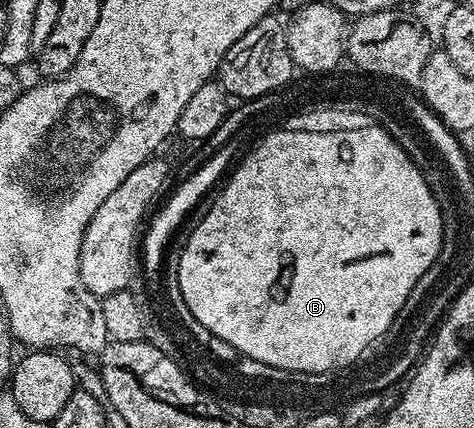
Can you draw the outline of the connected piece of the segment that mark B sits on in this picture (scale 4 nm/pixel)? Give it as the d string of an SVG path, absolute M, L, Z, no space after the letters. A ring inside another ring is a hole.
M368 127L360 134L279 134L260 136L259 146L230 170L231 178L211 205L211 210L195 225L179 253L179 282L177 288L187 305L190 320L205 327L217 339L229 343L240 357L257 359L289 372L321 373L326 369L341 369L356 364L355 360L390 330L405 305L407 296L418 280L431 267L442 249L442 213L423 173L409 154L395 140L386 140L383 133Z

